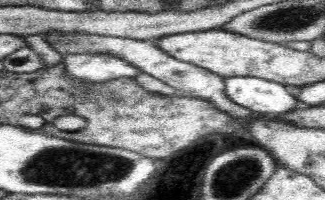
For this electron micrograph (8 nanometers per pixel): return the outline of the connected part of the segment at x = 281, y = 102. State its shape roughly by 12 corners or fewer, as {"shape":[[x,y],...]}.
{"shape":[[254,76],[223,80],[228,99],[254,113],[302,107],[282,83]]}

